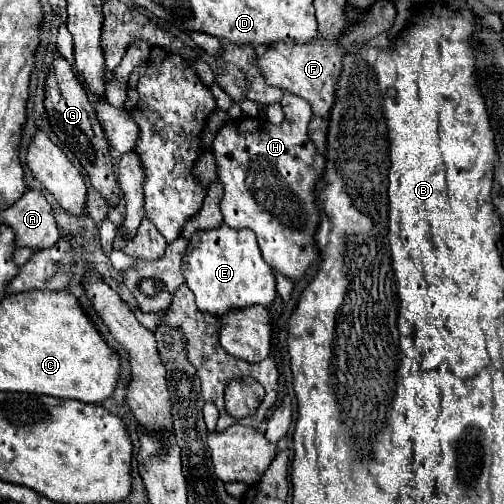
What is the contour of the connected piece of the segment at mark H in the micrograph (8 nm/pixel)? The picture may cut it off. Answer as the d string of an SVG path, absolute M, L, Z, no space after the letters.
M284 94L280 102L285 120L279 126L273 126L261 118L241 116L229 120L213 140L213 154L217 164L217 178L223 188L221 212L225 224L231 228L251 228L257 234L257 242L265 262L285 274L291 280L299 280L309 264L317 260L317 248L313 236L319 222L319 208L315 204L315 184L319 182L325 166L325 158L317 152L313 142L307 136L307 124L311 120L311 106L303 98L294 94Z

